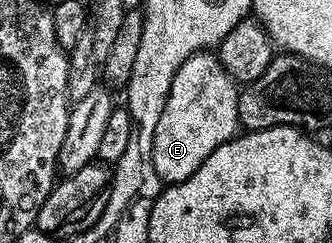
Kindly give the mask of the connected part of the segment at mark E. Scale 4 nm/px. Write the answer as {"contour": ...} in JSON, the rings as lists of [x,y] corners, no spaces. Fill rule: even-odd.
{"contour":[[[198,53],[192,55],[175,73],[173,84],[167,97],[167,105],[163,105],[163,114],[159,116],[159,125],[155,125],[155,137],[153,138],[153,160],[155,161],[155,173],[159,173],[162,184],[182,183],[211,157],[211,153],[219,145],[223,145],[229,139],[238,134],[237,122],[237,97],[238,84],[232,75],[225,71],[225,66],[220,58],[213,53]]]}

